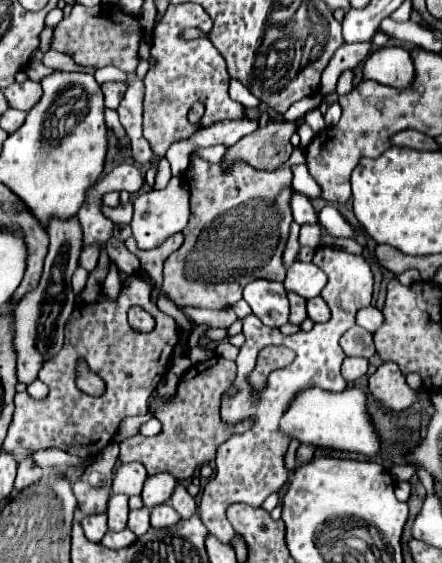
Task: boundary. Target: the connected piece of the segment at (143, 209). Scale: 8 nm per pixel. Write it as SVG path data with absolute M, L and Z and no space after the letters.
M171 177L165 189L143 193L133 201L133 218L130 227L133 229L137 247L145 251L159 247L167 237L171 237L177 231L183 231L187 219L189 219L189 187L185 187L185 181L181 177L179 179Z

